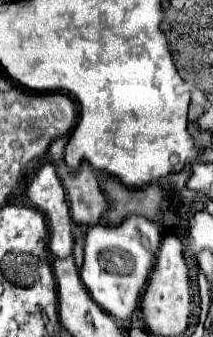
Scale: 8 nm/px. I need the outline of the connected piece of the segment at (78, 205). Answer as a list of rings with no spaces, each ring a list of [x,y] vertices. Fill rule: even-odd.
[[[60,137],[50,145],[50,157],[56,165],[58,177],[64,183],[68,203],[70,203],[70,215],[80,225],[94,225],[100,221],[100,215],[106,211],[108,203],[100,191],[96,171],[92,165],[82,163],[78,171],[70,171],[64,163],[64,149],[66,149],[68,137]]]

